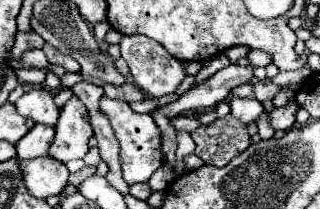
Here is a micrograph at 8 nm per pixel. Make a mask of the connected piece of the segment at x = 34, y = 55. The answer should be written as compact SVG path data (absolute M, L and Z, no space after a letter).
M31 49L25 51L19 61L19 64L23 68L29 68L30 66L39 66L46 69L49 66L47 57L40 49Z

